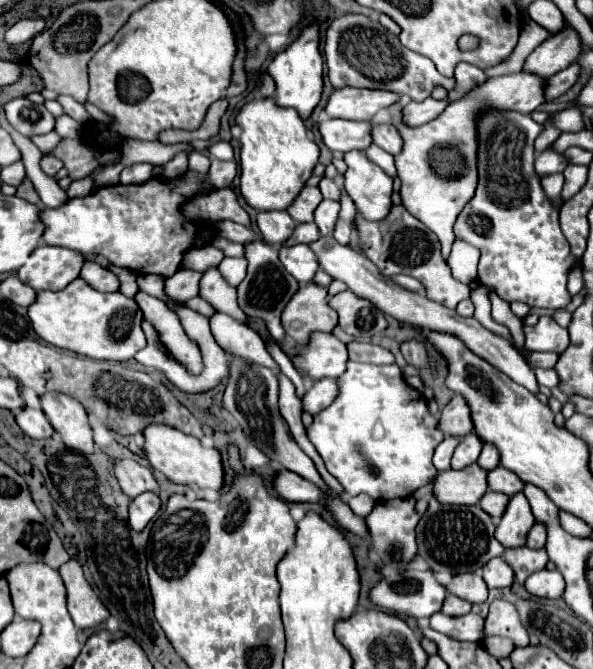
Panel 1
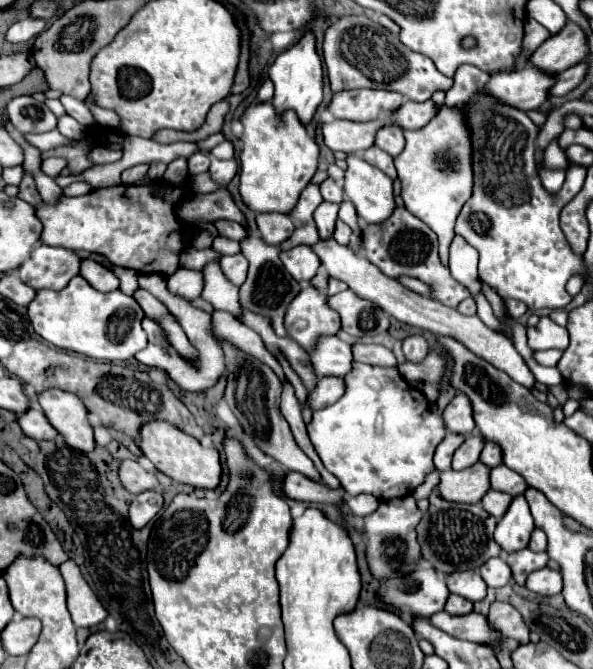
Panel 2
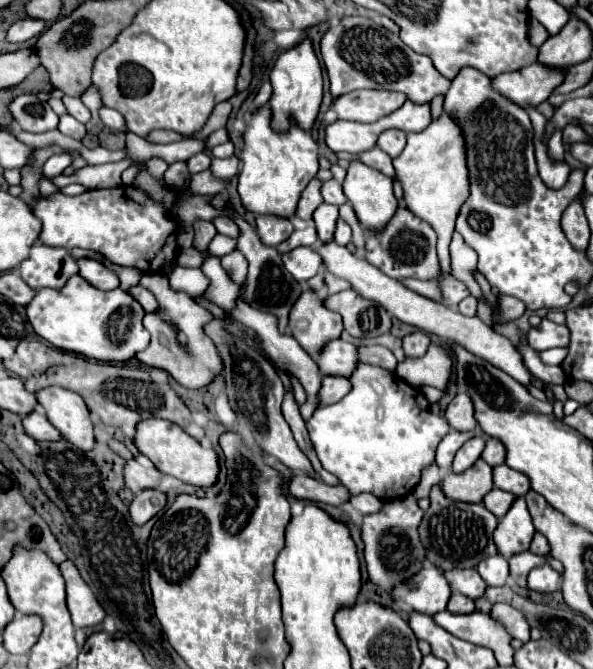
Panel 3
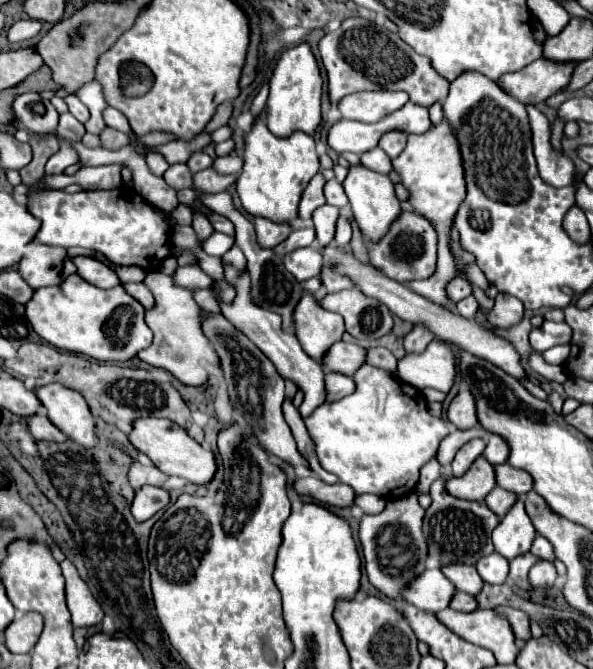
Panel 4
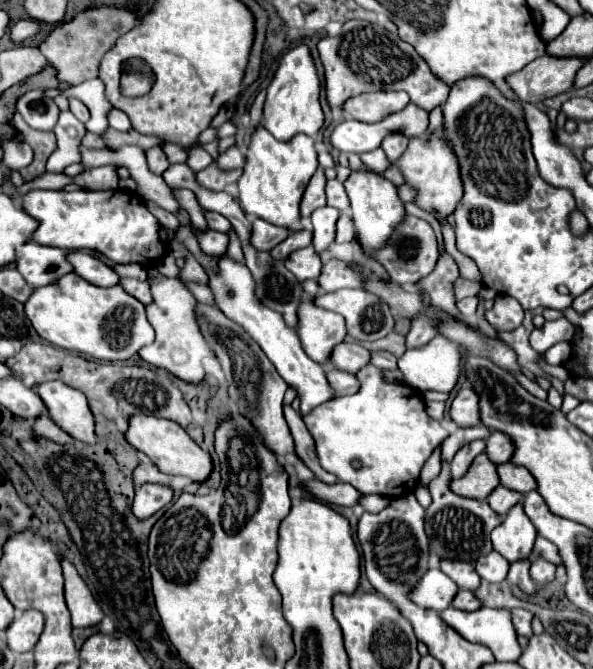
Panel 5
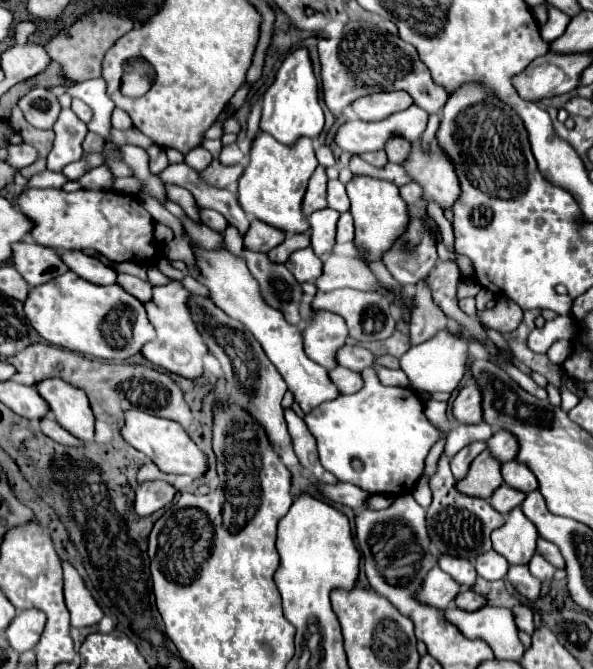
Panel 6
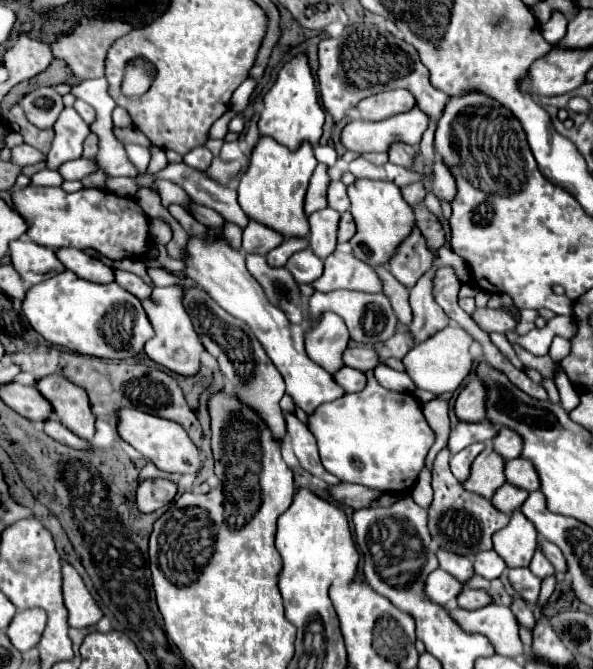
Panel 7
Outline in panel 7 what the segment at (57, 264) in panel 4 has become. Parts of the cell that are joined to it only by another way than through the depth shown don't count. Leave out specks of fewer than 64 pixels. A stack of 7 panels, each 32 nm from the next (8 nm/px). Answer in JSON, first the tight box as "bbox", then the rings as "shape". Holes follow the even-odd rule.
{"bbox":[10,240,66,286],"shape":[[[32,240],[12,242],[10,258],[12,258],[12,266],[22,276],[26,286],[36,286],[66,270],[66,266],[58,262],[54,250],[44,248]]]}

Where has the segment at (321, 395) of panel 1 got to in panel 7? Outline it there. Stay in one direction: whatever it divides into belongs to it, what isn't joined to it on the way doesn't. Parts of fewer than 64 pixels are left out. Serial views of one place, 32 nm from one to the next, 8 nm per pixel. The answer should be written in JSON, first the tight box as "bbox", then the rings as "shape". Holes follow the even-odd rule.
{"bbox":[332,366,366,392],"shape":[[[344,366],[344,368],[340,368],[336,374],[332,374],[332,378],[344,388],[344,392],[358,392],[358,390],[362,390],[364,386],[366,386],[366,376],[364,376],[364,372],[360,372],[360,370],[354,370],[354,368],[348,368],[348,366]]]}

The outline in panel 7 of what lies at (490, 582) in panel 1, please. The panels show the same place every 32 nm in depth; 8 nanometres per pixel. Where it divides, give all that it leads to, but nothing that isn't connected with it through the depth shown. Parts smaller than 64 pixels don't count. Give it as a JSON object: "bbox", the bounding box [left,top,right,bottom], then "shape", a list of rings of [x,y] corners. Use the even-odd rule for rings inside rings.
{"bbox":[474,550,506,580],"shape":[[[488,550],[488,552],[476,554],[474,570],[476,570],[476,574],[480,574],[484,578],[494,580],[494,578],[500,578],[506,572],[506,566],[504,566],[504,560],[494,550]]]}

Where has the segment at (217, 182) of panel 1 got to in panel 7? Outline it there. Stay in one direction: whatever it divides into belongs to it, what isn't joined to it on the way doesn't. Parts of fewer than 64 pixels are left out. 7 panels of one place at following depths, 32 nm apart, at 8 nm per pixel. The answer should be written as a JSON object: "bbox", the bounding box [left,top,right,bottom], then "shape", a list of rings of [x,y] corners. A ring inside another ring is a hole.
{"bbox":[220,142,244,162],"shape":[[[224,142],[224,146],[222,146],[222,152],[220,152],[220,158],[222,158],[224,162],[244,160],[244,152],[240,150],[238,142]]]}

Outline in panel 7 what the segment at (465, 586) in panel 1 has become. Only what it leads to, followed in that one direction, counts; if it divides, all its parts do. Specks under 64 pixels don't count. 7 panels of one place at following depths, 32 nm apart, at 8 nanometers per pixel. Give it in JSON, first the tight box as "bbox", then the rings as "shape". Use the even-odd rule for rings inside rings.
{"bbox":[438,550,474,584],"shape":[[[438,550],[438,562],[440,562],[442,570],[452,574],[462,584],[468,584],[474,576],[472,560],[466,556],[458,556],[458,554],[452,554],[448,550]]]}

